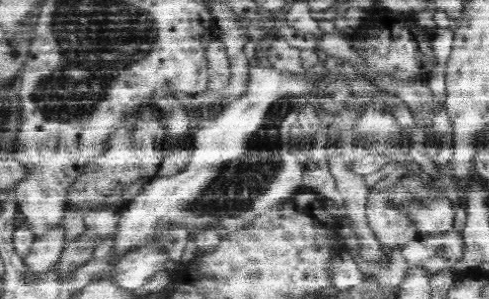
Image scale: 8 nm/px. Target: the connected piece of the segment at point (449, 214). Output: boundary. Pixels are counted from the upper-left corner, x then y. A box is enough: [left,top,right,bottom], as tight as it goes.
[410,198,456,234]

